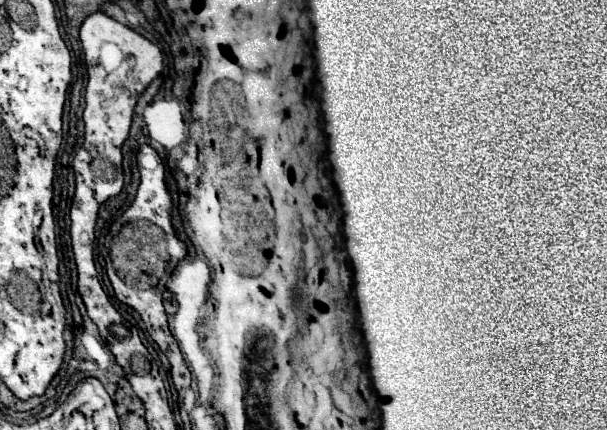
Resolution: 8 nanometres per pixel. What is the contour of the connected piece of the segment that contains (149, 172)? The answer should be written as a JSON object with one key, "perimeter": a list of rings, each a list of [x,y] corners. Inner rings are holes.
{"perimeter":[[[142,146],[138,150],[138,168],[140,168],[138,194],[132,206],[124,212],[122,230],[118,232],[118,236],[114,236],[112,250],[110,250],[112,266],[116,270],[110,282],[114,286],[116,298],[132,306],[142,316],[148,334],[162,348],[162,352],[166,352],[170,366],[172,366],[170,374],[172,374],[174,386],[182,392],[184,388],[190,388],[192,374],[182,358],[178,342],[174,340],[168,328],[168,318],[166,318],[164,304],[162,304],[162,290],[164,290],[164,280],[170,278],[178,262],[186,258],[188,250],[172,226],[172,196],[170,196],[170,188],[166,182],[166,168],[164,168],[162,158],[152,146]]]}

